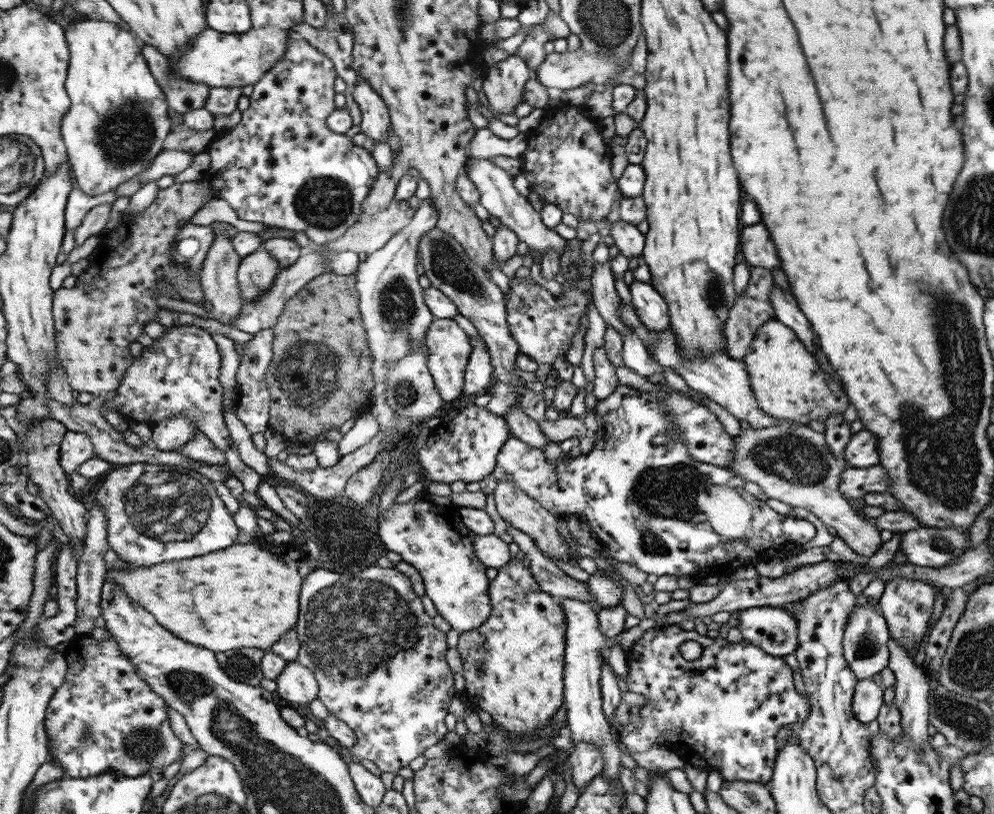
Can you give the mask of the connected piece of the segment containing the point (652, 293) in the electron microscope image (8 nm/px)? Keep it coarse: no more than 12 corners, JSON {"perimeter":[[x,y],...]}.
{"perimeter":[[633,281],[631,303],[650,331],[669,328],[668,307],[648,283]]}

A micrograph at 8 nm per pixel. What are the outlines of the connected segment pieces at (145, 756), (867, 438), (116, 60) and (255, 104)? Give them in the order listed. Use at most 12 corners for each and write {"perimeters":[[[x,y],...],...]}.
{"perimeters":[[[114,637],[74,638],[48,752],[72,778],[185,758]],[[865,429],[842,450],[851,468],[878,464],[876,438]],[[64,25],[77,186],[115,190],[173,131],[140,41]],[[293,35],[215,130],[238,218],[316,244],[362,220],[370,150],[328,126],[333,60]]]}

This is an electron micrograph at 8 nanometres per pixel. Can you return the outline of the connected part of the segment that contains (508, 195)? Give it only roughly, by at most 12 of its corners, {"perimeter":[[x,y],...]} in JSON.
{"perimeter":[[468,154],[480,204],[531,253],[565,252],[567,240],[491,159]]}

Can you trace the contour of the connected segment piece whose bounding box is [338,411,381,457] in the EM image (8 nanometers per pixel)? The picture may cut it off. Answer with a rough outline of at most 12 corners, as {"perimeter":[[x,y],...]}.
{"perimeter":[[369,411],[338,442],[343,457],[371,443],[381,426]]}

